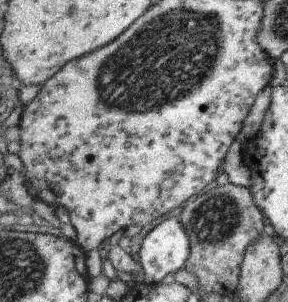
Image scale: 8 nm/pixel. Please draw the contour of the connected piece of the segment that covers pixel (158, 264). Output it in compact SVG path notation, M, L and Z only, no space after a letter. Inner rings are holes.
M169 218L155 226L143 240L139 250L139 262L143 269L144 282L159 284L168 276L184 269L191 255L191 240L179 218Z

